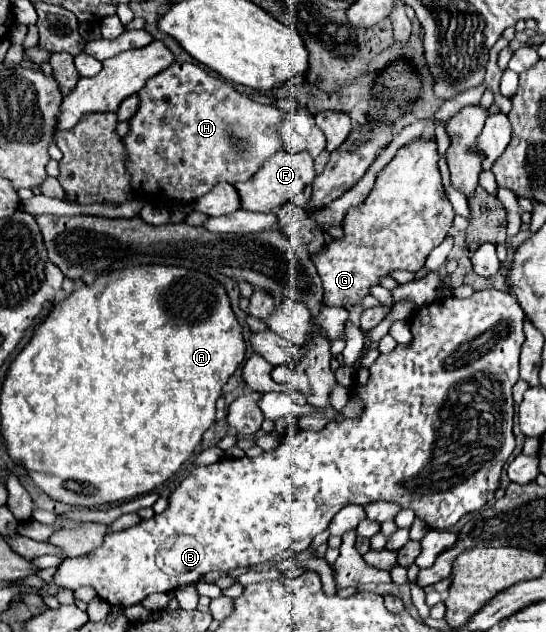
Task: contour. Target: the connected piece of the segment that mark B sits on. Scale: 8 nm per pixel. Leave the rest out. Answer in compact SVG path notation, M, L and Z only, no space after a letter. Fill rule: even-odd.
M484 289L484 291L476 291L472 297L468 299L456 299L456 297L446 297L446 299L438 299L430 305L420 307L412 319L410 319L410 331L412 331L412 341L408 345L396 345L396 349L392 353L382 353L374 365L370 367L370 377L366 381L366 385L358 385L354 383L348 401L360 401L364 405L362 415L360 417L342 417L340 421L330 421L324 429L320 431L312 431L312 429L300 429L294 431L286 437L282 437L280 445L274 451L266 451L260 457L240 457L240 459L232 459L226 457L218 463L206 465L206 467L196 467L182 483L180 487L170 495L170 505L164 513L154 515L152 519L144 519L142 525L134 525L126 531L118 531L118 533L106 533L104 543L94 549L88 555L76 557L76 559L66 559L60 567L58 573L54 575L54 579L50 581L50 587L42 589L44 595L56 595L56 591L60 587L68 587L68 589L78 589L84 585L90 585L96 589L98 597L102 597L104 601L108 601L110 605L136 605L142 603L148 595L152 593L170 593L176 591L178 587L186 585L186 583L196 583L200 581L208 571L232 571L236 567L252 567L252 565L260 565L266 563L270 559L274 559L278 553L284 551L294 551L294 553L302 553L312 539L322 533L328 523L332 521L332 517L344 509L346 505L368 505L370 501L390 501L390 503L398 503L402 507L410 507L416 517L424 519L430 527L434 529L448 529L452 525L458 523L460 517L464 517L466 513L478 511L482 509L494 495L494 491L498 489L500 483L500 471L504 467L504 463L508 461L510 453L514 451L514 433L512 433L512 415L514 415L514 399L512 399L512 387L518 381L518 359L520 359L520 351L522 351L522 343L524 339L524 331L522 331L522 319L524 319L524 311L518 305L518 301L504 291L498 289Z

